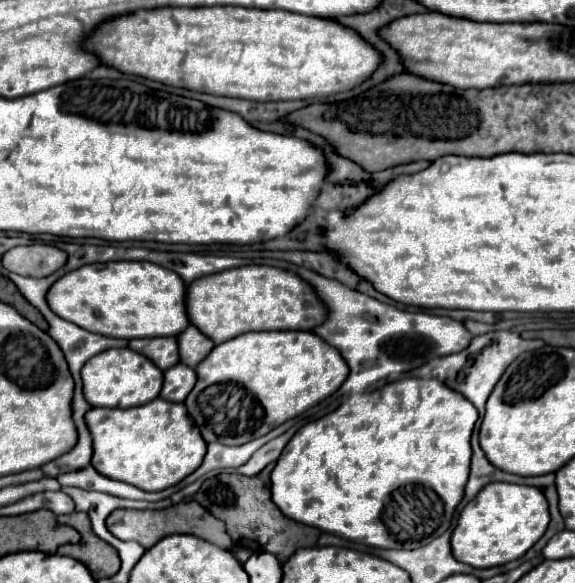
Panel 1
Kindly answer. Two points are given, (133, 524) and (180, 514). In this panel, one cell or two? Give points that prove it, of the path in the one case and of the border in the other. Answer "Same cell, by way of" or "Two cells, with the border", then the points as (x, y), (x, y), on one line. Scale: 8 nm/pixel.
Same cell, by way of (156, 520)

